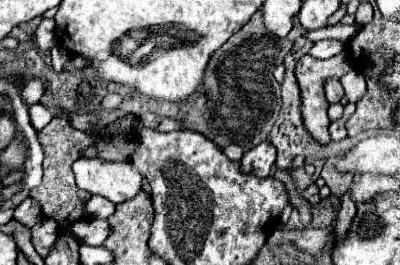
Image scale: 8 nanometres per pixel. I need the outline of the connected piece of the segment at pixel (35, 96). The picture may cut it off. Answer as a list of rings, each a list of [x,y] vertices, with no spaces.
[[[34,79],[30,81],[24,89],[22,89],[22,97],[26,101],[26,105],[32,105],[32,103],[38,103],[40,97],[44,93],[44,81],[42,79]]]

